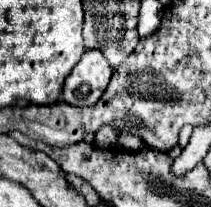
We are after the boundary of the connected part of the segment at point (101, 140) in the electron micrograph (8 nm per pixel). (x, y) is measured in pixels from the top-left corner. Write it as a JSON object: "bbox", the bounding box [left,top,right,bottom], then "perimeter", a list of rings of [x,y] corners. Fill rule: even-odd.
{"bbox":[94,126,118,148],"perimeter":[[[102,126],[102,130],[96,132],[94,144],[98,148],[114,148],[116,146],[116,138],[118,138],[118,132],[112,126]]]}

